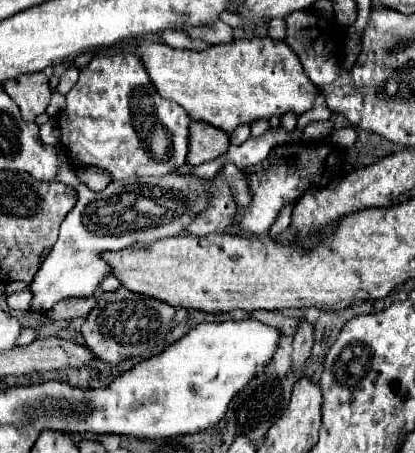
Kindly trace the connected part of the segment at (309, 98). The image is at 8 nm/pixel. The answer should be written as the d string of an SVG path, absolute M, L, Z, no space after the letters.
M269 37L213 45L205 51L173 49L149 41L141 41L137 49L159 95L179 103L191 119L205 121L225 133L233 133L235 127L251 125L261 119L269 121L275 115L283 117L285 113L295 113L301 117L313 109L319 95L319 89L307 79L291 47Z

